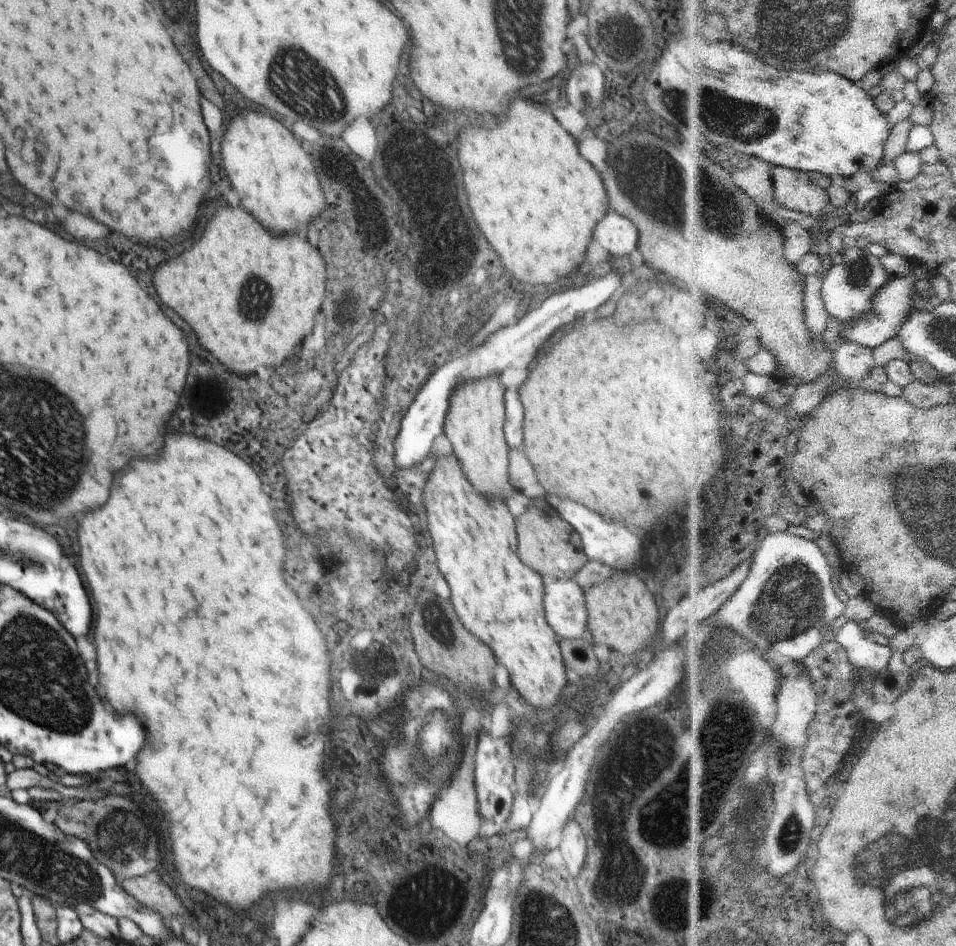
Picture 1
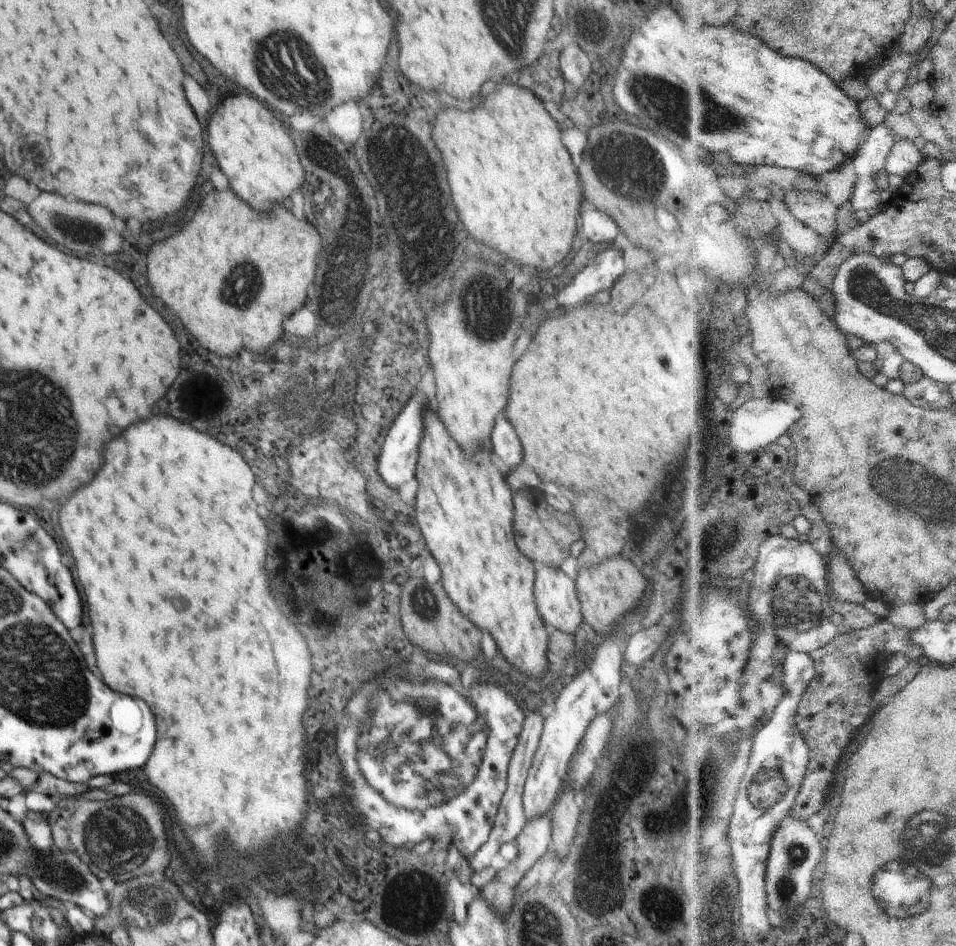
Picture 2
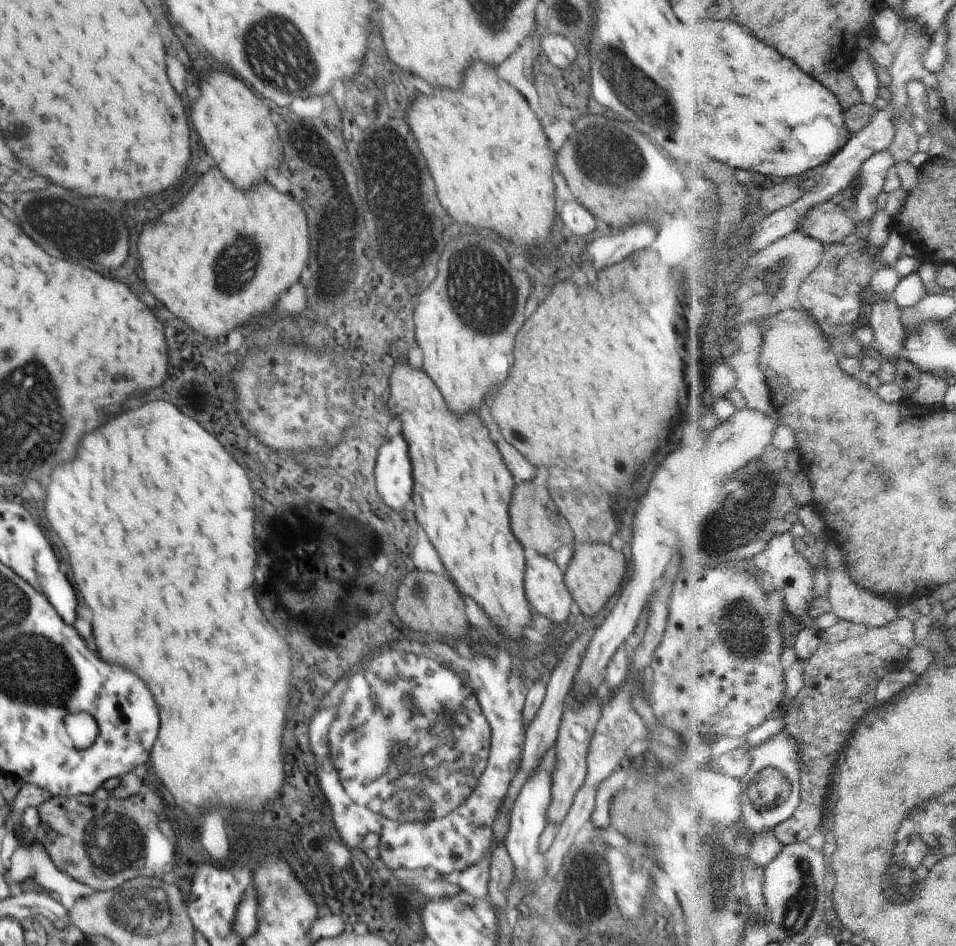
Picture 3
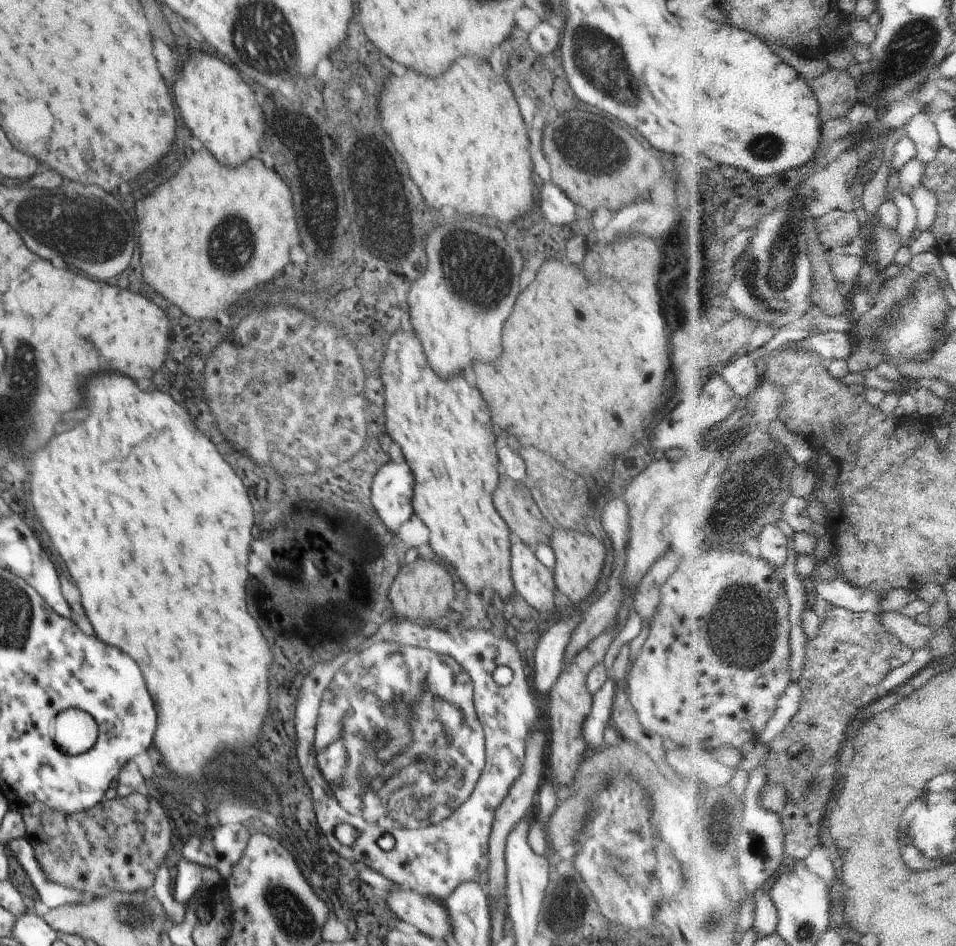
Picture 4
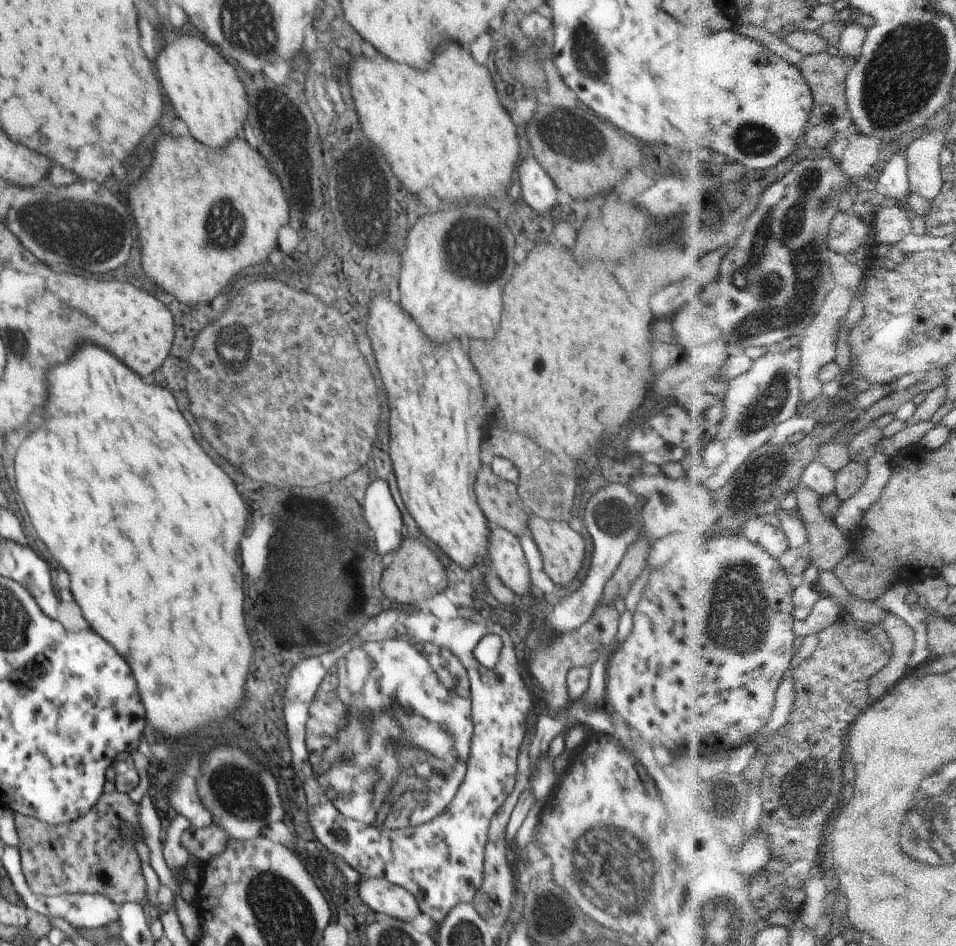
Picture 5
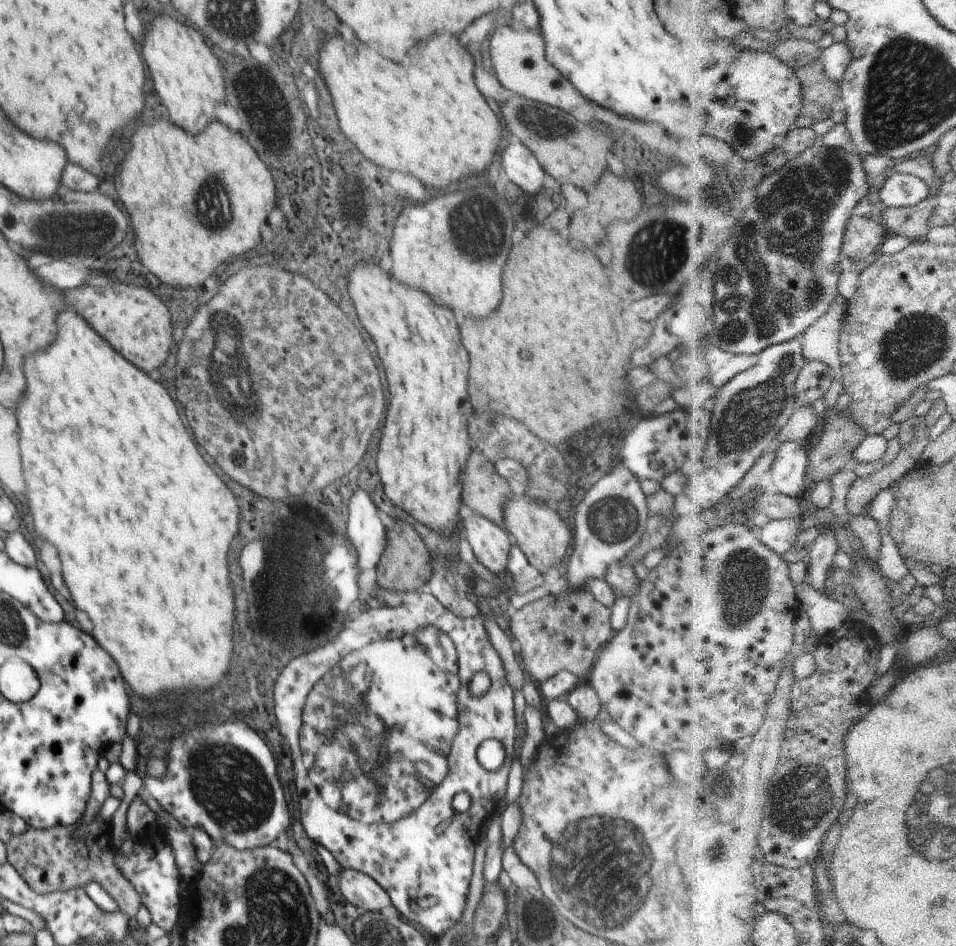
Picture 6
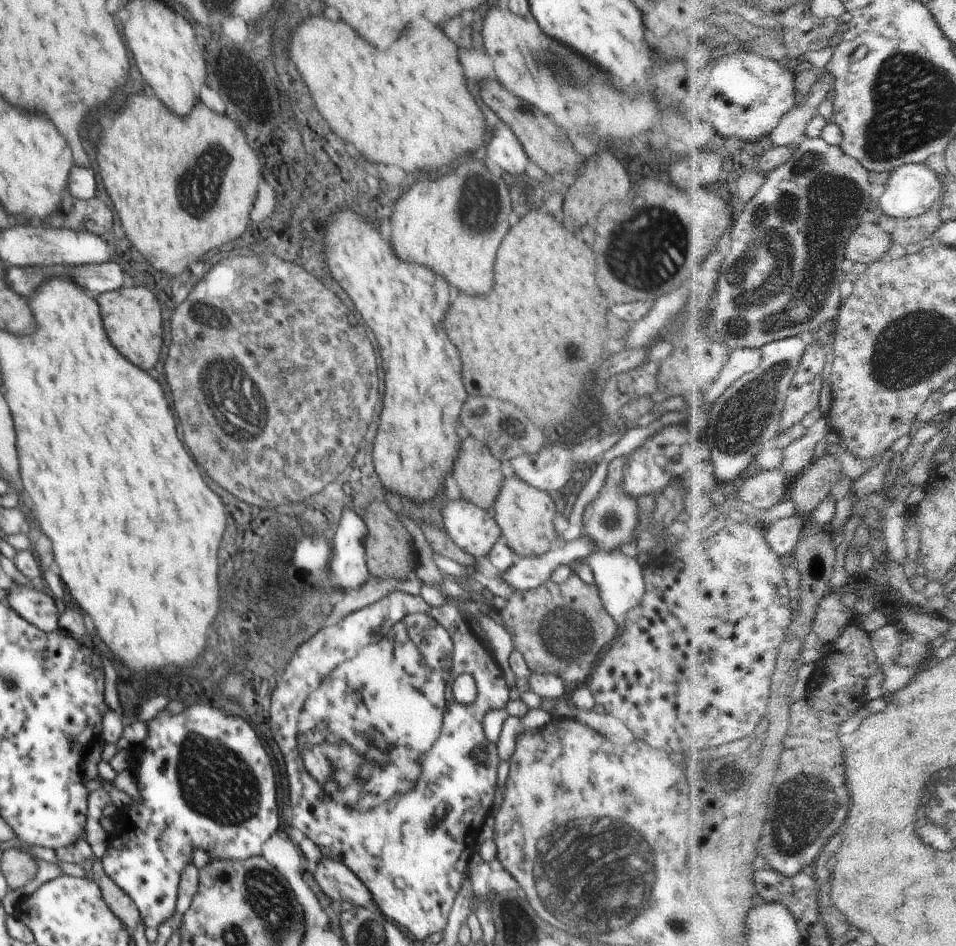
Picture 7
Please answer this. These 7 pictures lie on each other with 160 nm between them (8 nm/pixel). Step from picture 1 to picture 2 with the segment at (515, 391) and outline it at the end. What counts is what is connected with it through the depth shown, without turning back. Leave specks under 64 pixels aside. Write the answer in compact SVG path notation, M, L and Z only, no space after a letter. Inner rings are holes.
M505 415L495 420L491 435L492 452L498 454L510 468L522 463L522 444Z

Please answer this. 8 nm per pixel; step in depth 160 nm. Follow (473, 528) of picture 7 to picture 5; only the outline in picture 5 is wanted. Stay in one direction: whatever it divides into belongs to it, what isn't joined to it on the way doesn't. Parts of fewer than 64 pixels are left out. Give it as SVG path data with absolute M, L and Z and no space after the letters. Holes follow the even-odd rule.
M489 522L488 554L491 569L515 594L529 596L532 590L530 569L519 538L501 526Z

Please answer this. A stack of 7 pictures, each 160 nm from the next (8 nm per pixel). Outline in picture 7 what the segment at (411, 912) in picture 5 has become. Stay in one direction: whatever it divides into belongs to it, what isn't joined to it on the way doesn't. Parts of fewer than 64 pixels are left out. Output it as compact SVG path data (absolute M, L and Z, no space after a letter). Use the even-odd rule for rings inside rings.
M322 858L314 876L325 894L347 907L368 907L373 903L367 886L340 861Z

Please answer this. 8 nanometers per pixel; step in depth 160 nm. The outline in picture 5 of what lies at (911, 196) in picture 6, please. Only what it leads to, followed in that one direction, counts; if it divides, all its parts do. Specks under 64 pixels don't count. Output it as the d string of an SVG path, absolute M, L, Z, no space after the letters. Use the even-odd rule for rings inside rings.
M899 150L894 153L884 168L878 183L875 184L878 195L896 198L914 220L916 217L911 207L911 181L908 178L908 150Z

